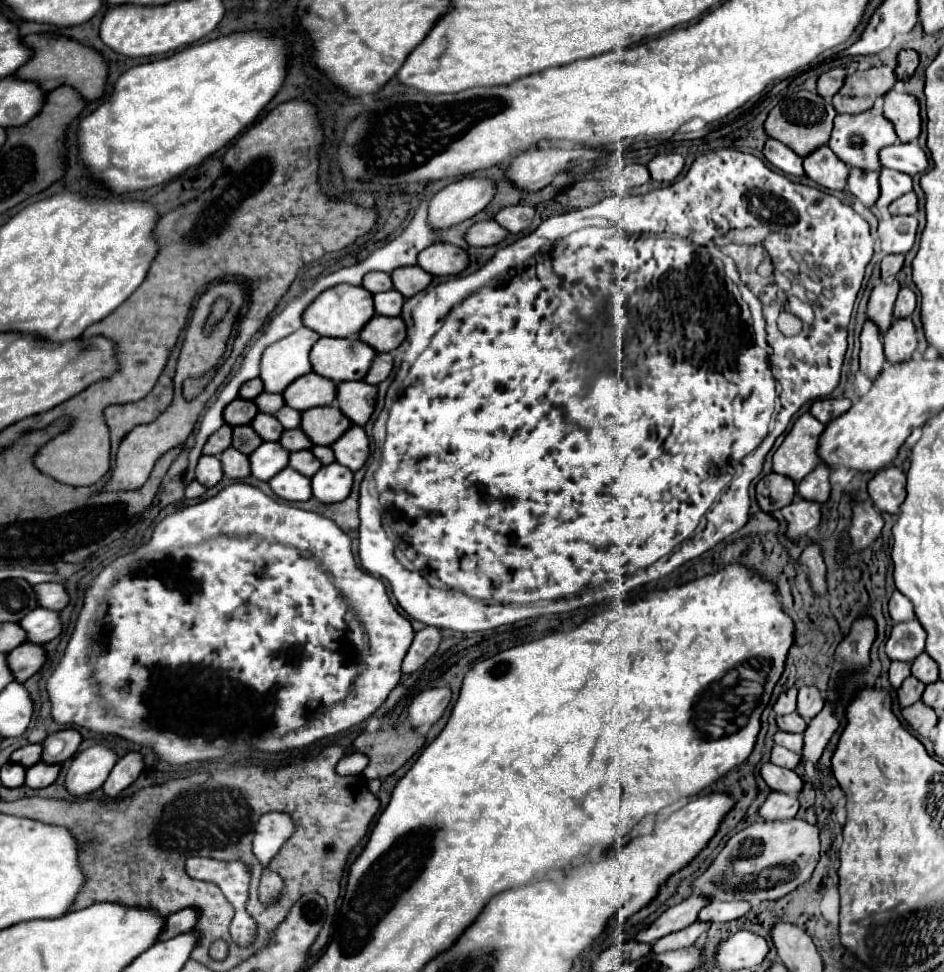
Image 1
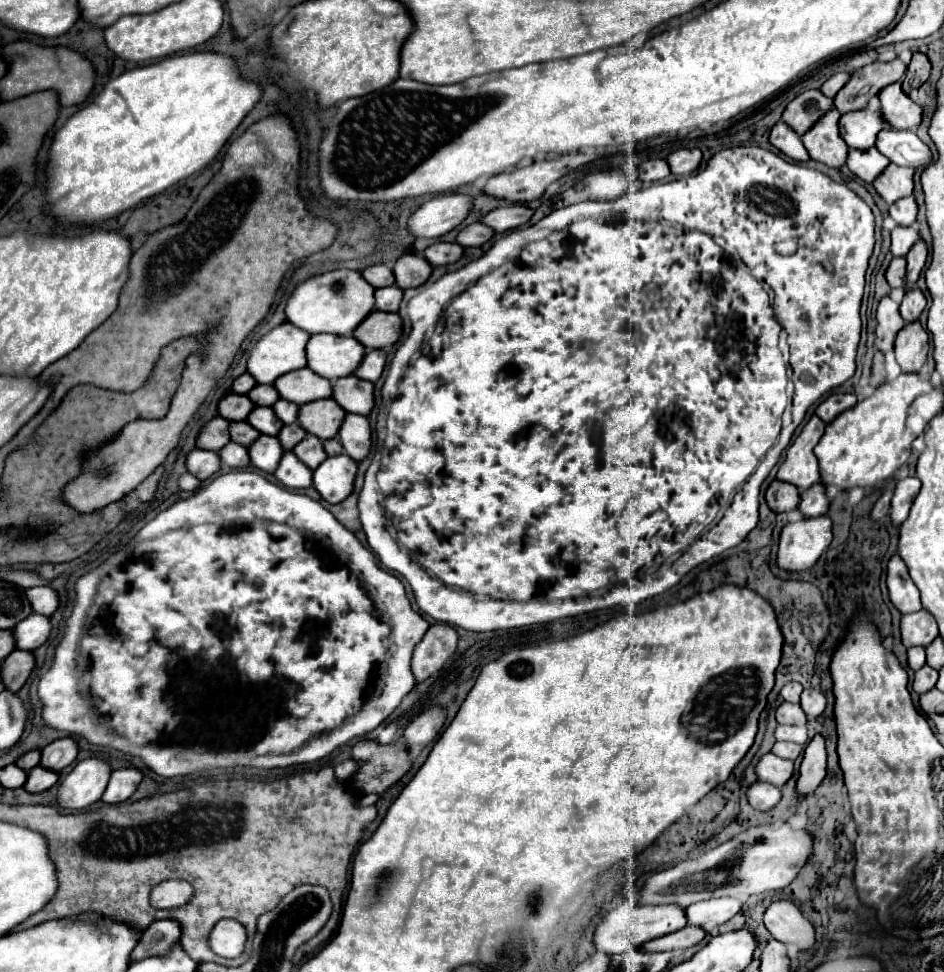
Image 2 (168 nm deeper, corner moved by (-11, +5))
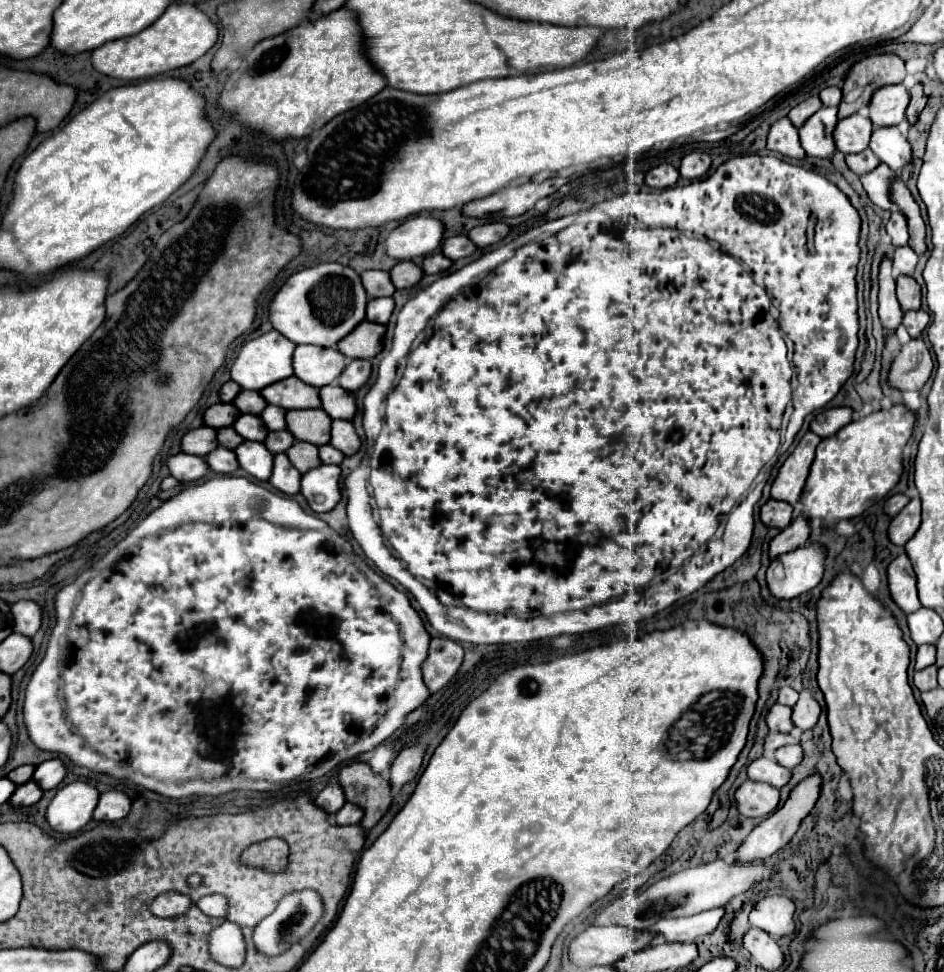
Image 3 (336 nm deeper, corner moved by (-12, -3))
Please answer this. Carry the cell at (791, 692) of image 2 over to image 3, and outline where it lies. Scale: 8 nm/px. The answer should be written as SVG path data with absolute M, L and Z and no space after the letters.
M781 687L779 689L779 703L781 705L793 707L797 703L797 699L799 699L799 693L795 689L791 689L791 687Z

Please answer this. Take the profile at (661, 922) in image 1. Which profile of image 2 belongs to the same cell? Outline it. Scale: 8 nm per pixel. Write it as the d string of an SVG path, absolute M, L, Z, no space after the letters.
M622 903L620 907L612 909L596 927L594 931L594 947L596 951L602 951L606 955L614 955L614 953L624 953L630 947L640 949L646 941L674 933L678 929L686 927L686 917L684 917L684 909L680 909L678 905L646 905L646 907L634 907L630 903Z

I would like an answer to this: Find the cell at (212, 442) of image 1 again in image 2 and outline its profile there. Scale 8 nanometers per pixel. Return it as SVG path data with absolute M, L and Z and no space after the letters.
M214 417L200 429L196 437L196 447L208 451L220 451L228 441L230 441L228 421L224 421L222 417Z

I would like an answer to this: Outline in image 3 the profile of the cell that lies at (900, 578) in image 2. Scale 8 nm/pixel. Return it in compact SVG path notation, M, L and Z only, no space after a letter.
M899 555L897 559L889 563L887 581L889 581L891 599L901 607L905 615L921 609L917 587L915 587L915 573L913 573L913 567L907 555Z

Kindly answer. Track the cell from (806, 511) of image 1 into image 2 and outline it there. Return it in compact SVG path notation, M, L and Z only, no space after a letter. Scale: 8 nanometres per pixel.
M822 515L788 523L778 541L776 567L784 571L806 571L832 543L832 521Z

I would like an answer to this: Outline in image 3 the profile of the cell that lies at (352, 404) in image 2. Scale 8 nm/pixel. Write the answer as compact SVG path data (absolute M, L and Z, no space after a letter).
M331 383L319 391L321 407L329 413L331 419L353 419L357 413L355 397L341 389L337 383Z

